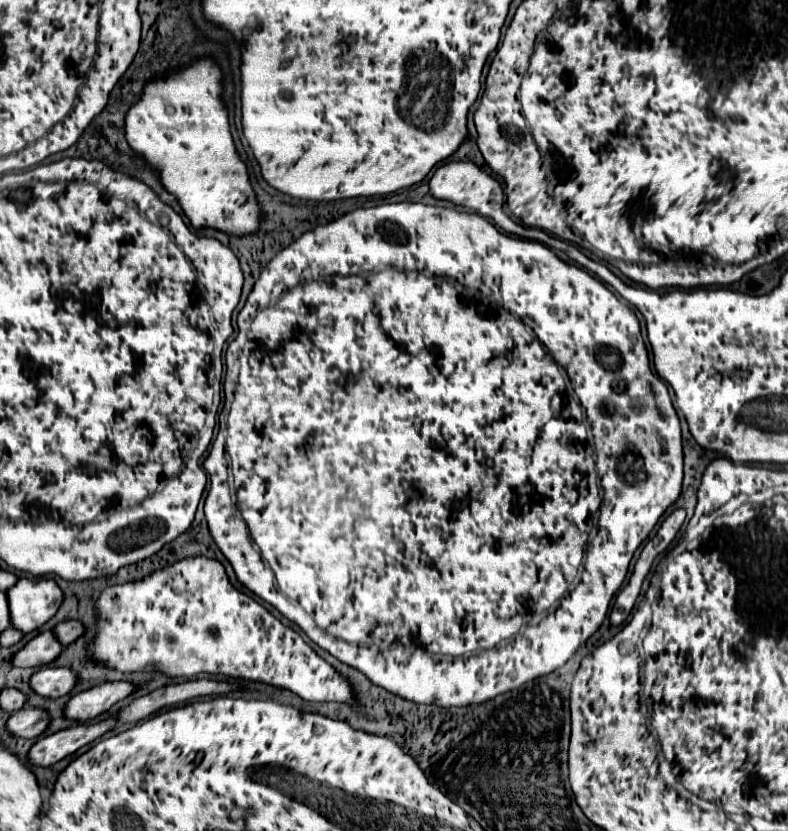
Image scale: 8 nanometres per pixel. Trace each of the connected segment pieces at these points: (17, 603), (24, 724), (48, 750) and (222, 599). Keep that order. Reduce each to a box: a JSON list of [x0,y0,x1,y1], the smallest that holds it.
[[7,579,63,633],[7,707,51,739],[29,715,119,767],[89,557,357,705]]

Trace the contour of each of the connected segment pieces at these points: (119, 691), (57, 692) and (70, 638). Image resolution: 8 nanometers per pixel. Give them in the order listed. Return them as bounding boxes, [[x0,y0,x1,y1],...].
[[65,681,137,721],[31,667,77,697],[53,621,85,645]]

